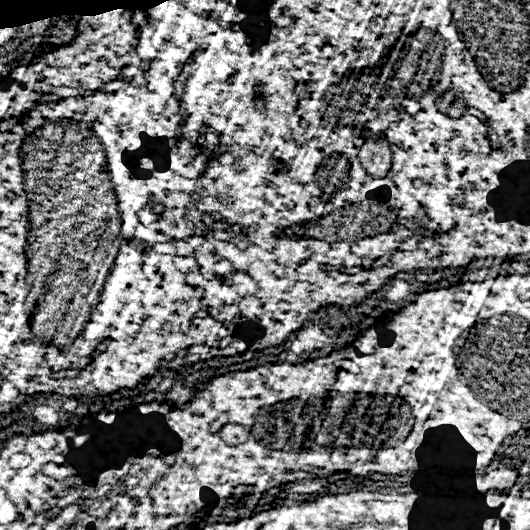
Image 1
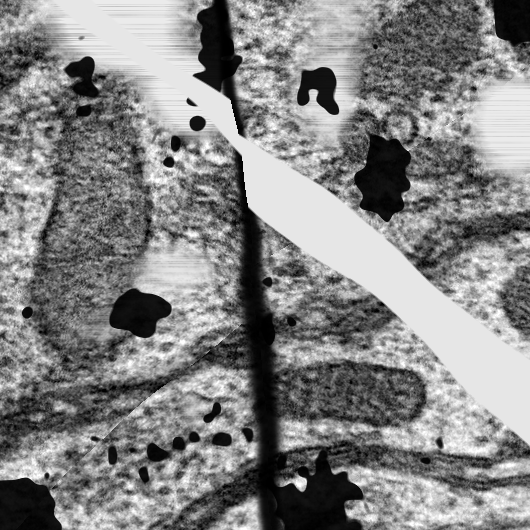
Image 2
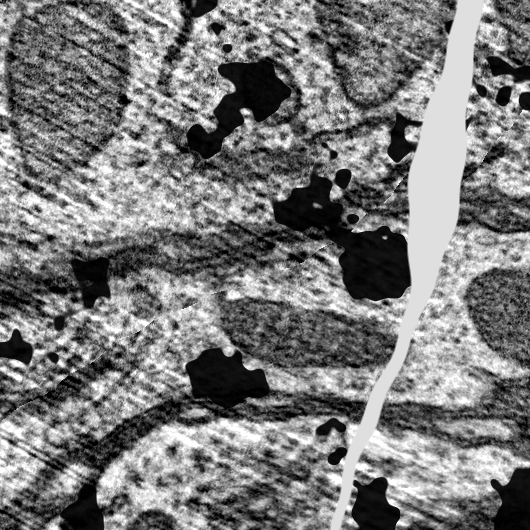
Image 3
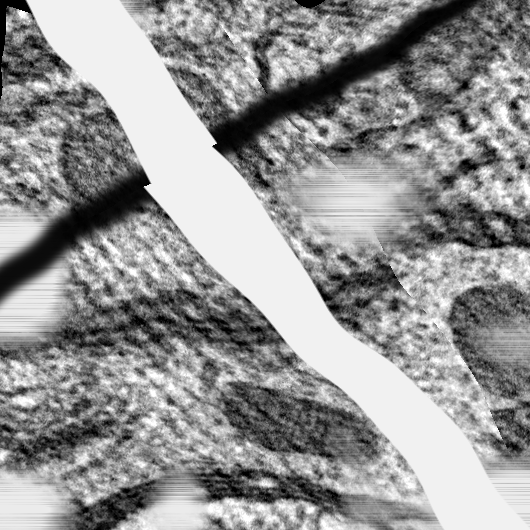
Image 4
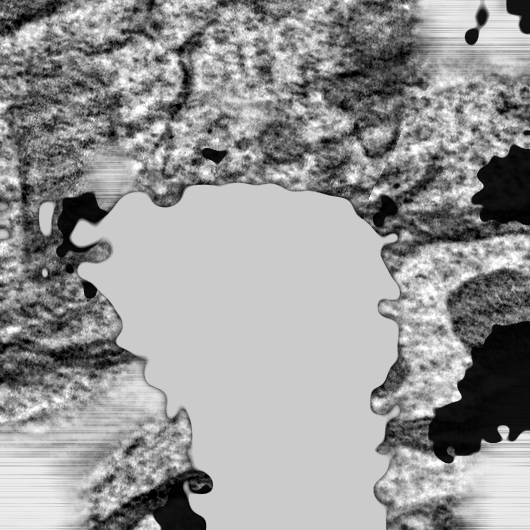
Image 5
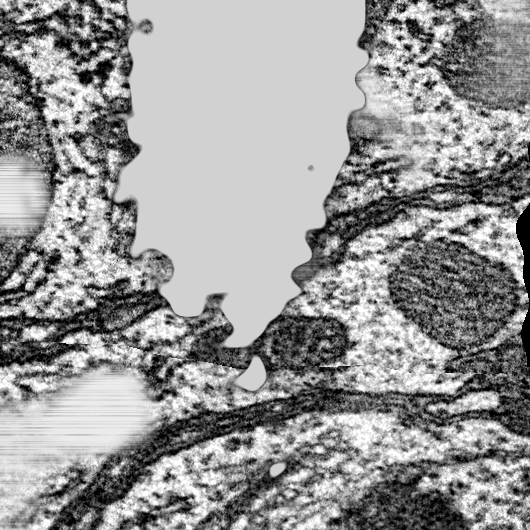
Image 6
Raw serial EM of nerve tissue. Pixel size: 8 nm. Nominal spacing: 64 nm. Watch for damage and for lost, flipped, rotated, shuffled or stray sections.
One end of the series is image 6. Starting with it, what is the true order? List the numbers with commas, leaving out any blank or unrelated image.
6, 2, 1, 5, 4, 3

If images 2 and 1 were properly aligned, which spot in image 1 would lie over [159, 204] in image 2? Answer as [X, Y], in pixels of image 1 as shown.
[130, 220]

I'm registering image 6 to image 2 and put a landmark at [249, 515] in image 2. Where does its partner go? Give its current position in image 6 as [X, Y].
[156, 475]

